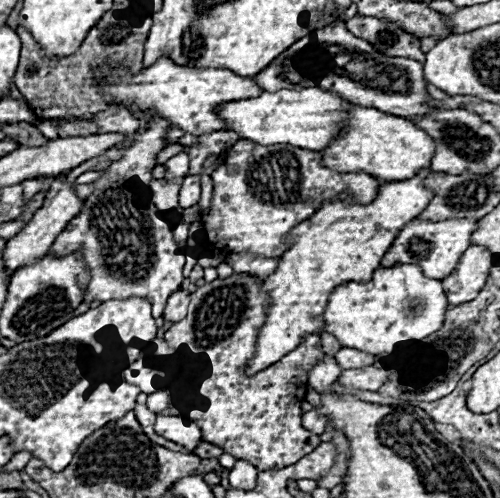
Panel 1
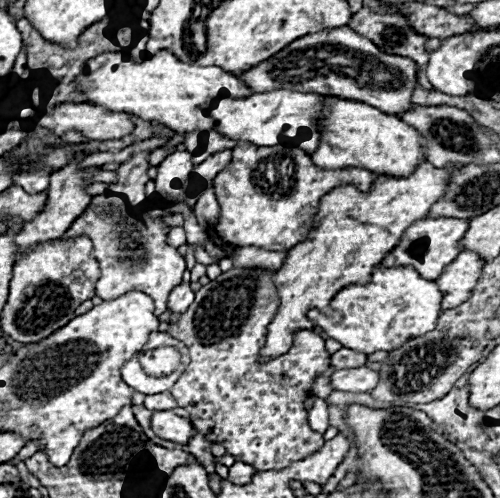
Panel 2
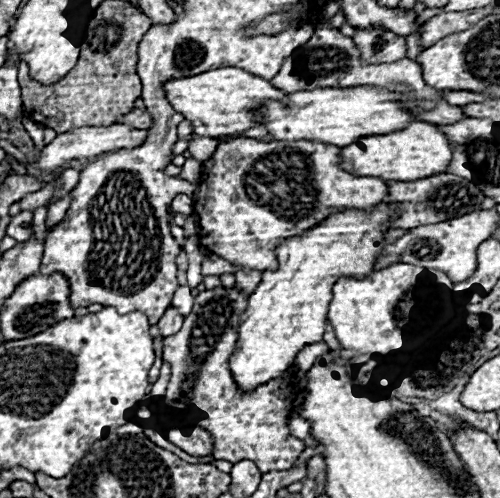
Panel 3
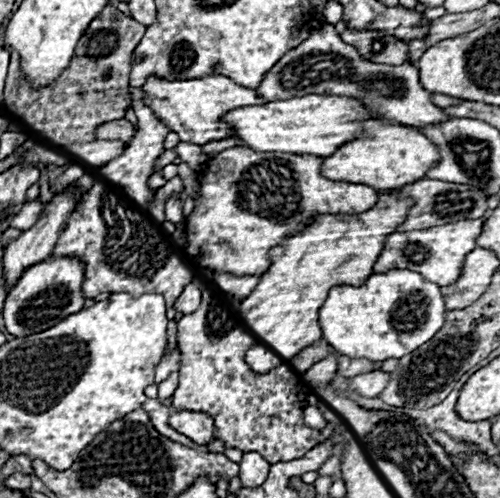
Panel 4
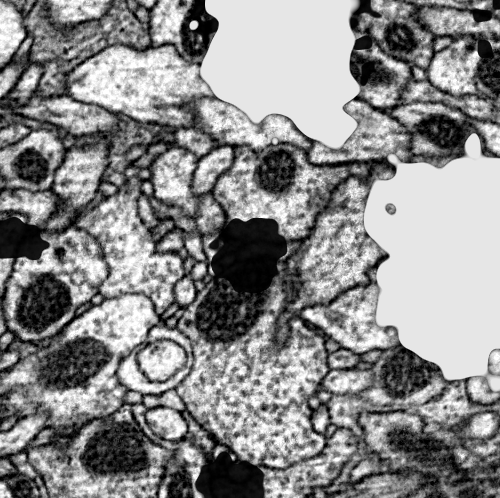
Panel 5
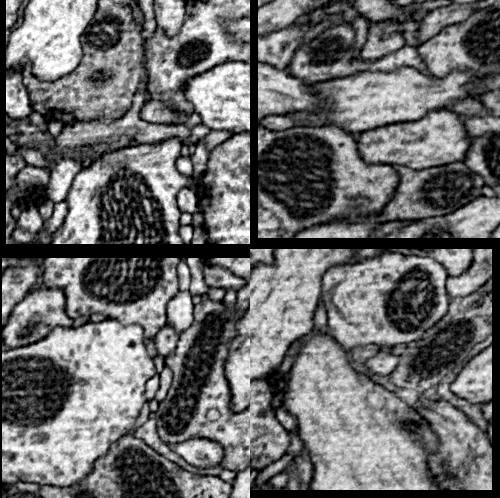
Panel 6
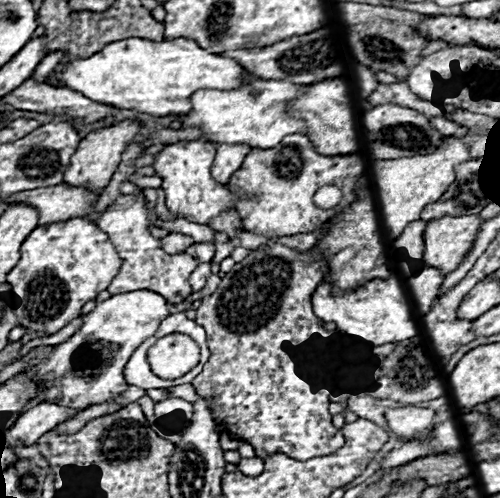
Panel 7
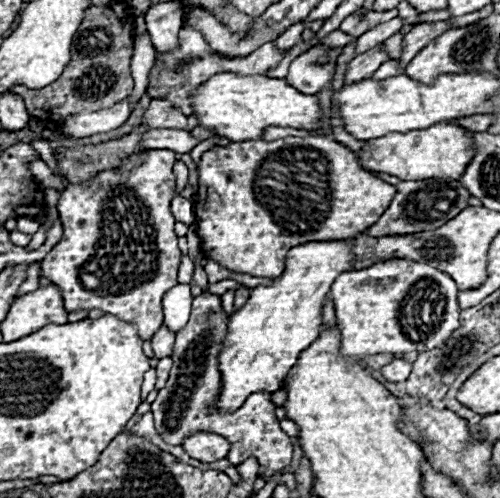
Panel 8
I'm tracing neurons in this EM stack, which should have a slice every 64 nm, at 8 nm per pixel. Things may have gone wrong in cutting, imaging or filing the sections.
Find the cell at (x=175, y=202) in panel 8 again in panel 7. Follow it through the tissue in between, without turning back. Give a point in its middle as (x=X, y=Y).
(x=229, y=159)

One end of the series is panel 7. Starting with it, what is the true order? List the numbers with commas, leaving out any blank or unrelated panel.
7, 5, 2, 1, 4, 3, 6, 8

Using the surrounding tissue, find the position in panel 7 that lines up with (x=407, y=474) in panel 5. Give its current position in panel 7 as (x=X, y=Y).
(x=426, y=467)

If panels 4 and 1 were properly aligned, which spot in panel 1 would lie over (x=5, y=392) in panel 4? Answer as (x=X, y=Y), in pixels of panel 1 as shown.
(x=1, y=396)

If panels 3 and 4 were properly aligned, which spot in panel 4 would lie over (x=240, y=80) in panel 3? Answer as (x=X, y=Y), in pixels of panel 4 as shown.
(x=232, y=88)

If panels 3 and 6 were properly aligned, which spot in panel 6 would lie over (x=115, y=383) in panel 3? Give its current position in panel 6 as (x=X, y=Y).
(x=116, y=391)

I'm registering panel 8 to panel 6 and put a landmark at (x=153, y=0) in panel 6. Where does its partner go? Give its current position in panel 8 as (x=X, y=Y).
(x=147, y=6)

